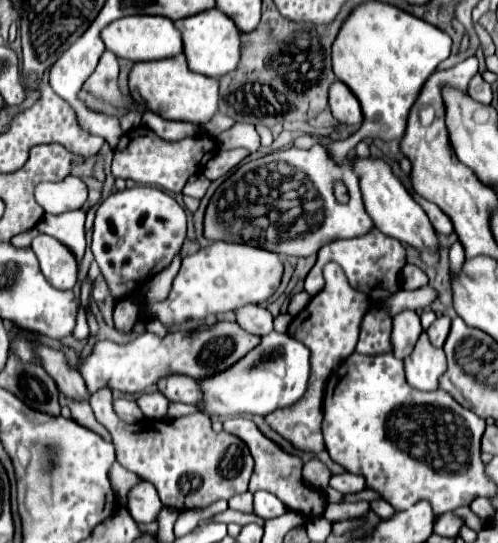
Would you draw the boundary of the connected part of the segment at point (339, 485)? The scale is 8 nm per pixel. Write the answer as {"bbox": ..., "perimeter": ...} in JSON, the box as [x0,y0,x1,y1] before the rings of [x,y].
{"bbox":[329,473,365,493],"perimeter":[[[341,473],[333,475],[329,485],[341,493],[359,493],[365,489],[365,479],[359,479],[359,475],[353,473]]]}

